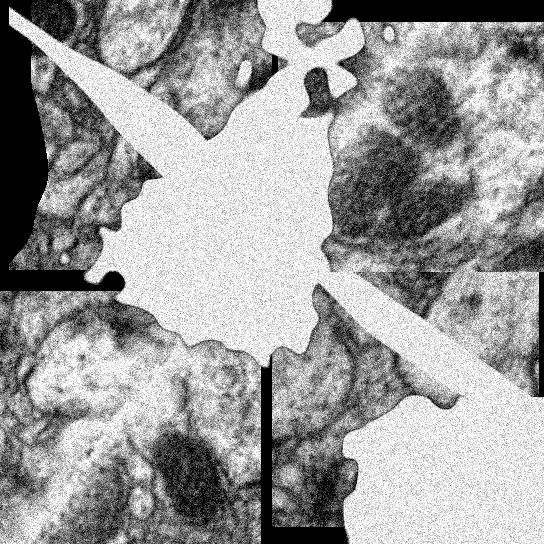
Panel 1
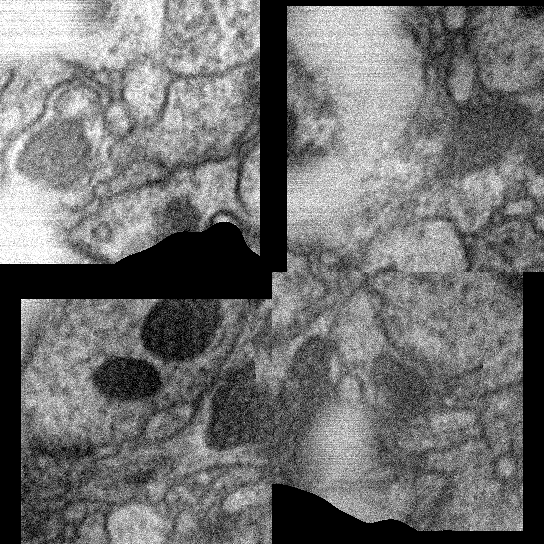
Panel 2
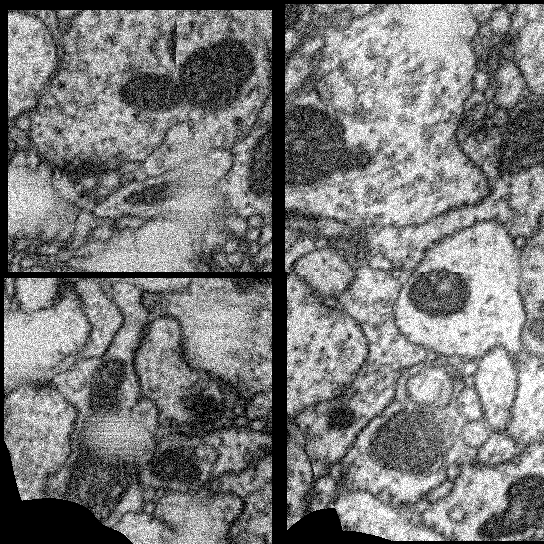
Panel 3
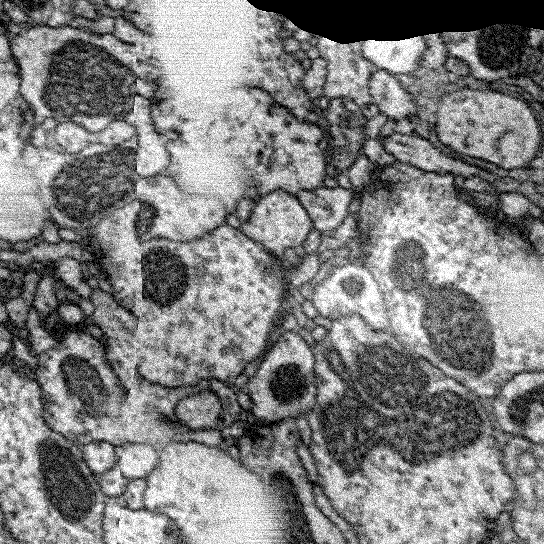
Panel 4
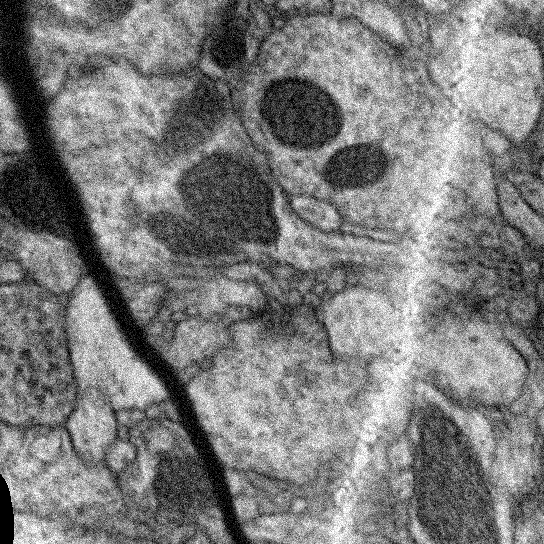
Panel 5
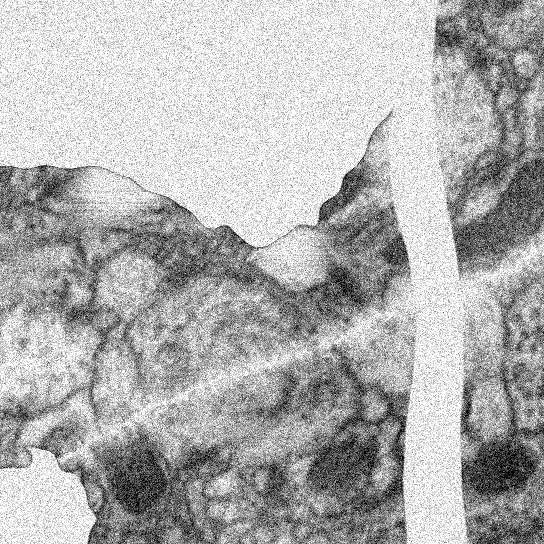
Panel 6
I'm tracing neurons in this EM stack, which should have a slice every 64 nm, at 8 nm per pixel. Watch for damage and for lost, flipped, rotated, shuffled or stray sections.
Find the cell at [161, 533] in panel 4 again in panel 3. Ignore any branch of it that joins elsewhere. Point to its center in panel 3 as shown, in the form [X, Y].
[495, 381]

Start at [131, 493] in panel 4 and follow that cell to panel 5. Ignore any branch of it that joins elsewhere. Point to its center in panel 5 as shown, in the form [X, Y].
[125, 418]

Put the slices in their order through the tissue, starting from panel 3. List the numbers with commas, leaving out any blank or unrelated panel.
3, 2, 5, 1, 6, 4

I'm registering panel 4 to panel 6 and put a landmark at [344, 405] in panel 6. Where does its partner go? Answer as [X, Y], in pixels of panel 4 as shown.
[138, 434]

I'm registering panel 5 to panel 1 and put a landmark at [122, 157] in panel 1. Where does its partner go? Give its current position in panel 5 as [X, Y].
[480, 182]

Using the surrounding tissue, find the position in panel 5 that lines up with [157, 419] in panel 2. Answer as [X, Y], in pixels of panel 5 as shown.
[329, 209]

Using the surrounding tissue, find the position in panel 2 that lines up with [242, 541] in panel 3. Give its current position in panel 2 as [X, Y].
[444, 520]

